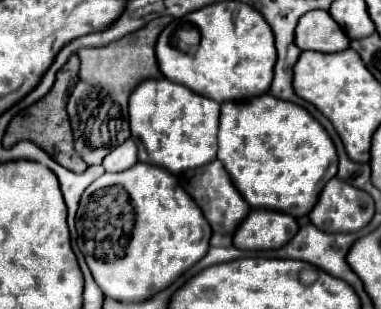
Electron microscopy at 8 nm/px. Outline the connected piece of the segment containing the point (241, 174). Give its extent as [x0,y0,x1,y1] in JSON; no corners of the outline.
[218,95,336,217]

